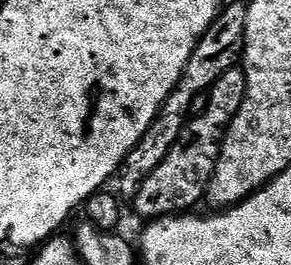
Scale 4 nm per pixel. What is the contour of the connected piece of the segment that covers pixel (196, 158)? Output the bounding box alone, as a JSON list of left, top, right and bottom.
[134,67,247,219]

